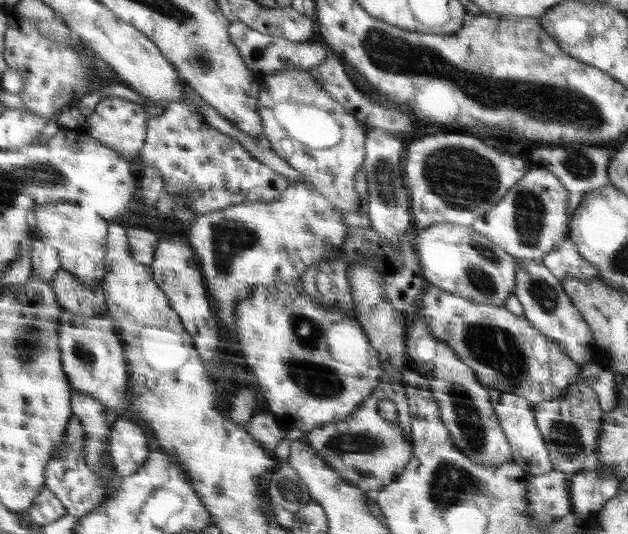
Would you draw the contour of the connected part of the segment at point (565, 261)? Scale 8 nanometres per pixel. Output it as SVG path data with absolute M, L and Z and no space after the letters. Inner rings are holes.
M569 234L565 235L565 239L559 245L553 247L542 258L541 262L560 281L562 280L562 275L583 279L583 281L589 281L599 275L599 269L583 258Z

